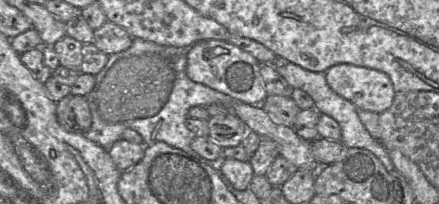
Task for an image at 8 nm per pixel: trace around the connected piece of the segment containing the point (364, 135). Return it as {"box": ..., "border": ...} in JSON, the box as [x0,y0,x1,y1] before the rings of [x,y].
{"box":[274,58,395,172],"border":[[[276,58],[274,64],[276,71],[293,87],[306,92],[311,96],[314,101],[314,108],[321,114],[326,114],[333,118],[341,128],[341,143],[346,148],[363,148],[372,152],[384,165],[388,172],[395,169],[394,164],[388,154],[388,151],[382,144],[374,139],[368,130],[364,127],[358,115],[358,108],[353,105],[349,100],[344,99],[335,93],[327,84],[323,72],[312,72],[306,70],[294,63]]]}

